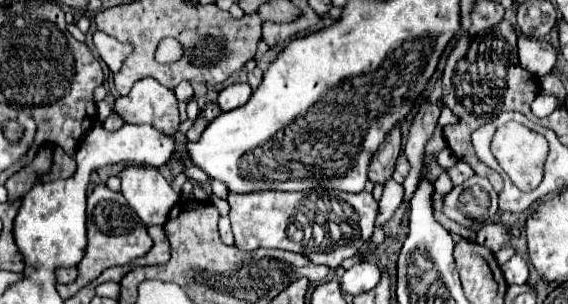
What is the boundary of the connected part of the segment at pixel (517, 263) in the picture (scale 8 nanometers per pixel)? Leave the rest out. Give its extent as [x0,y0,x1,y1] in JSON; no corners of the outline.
[500,255,528,285]

